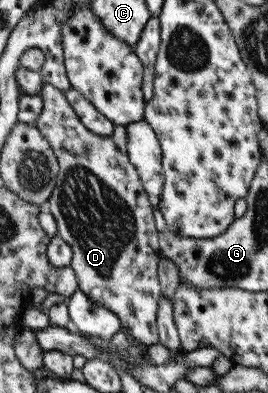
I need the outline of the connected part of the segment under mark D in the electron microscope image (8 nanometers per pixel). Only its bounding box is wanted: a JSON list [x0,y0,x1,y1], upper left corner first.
[34,81,161,346]

